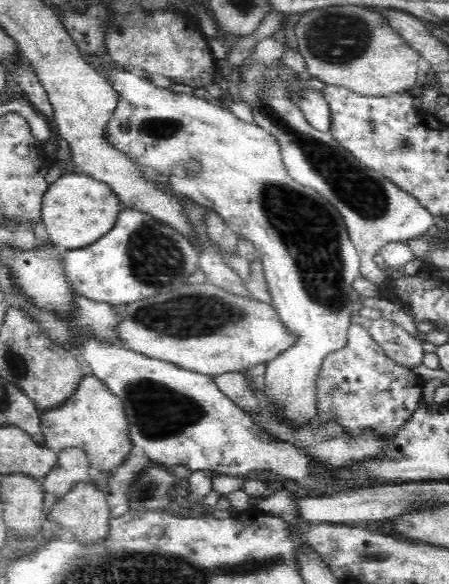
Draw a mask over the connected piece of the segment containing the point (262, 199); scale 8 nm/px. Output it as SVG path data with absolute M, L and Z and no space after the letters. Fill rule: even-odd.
M115 66L106 74L110 76L111 83L122 92L121 102L102 134L108 146L132 164L169 175L170 188L174 193L185 195L204 206L215 217L221 218L225 227L240 240L249 241L263 253L262 264L272 304L283 323L301 333L301 340L298 346L266 364L265 373L259 382L259 395L262 396L266 411L275 416L276 422L284 428L300 432L303 428L311 427L318 419L312 380L319 372L321 361L337 348L343 348L351 326L348 314L363 310L383 311L383 318L411 335L418 332L416 322L407 315L401 303L377 297L361 299L351 288L355 280L360 278L360 258L348 236L342 215L325 195L291 178L283 161L281 145L274 136L253 123L239 120L229 109L219 107L216 101L208 97L173 94L153 85L147 78ZM191 158L201 163L195 178L187 178L183 173L185 162L189 162Z

